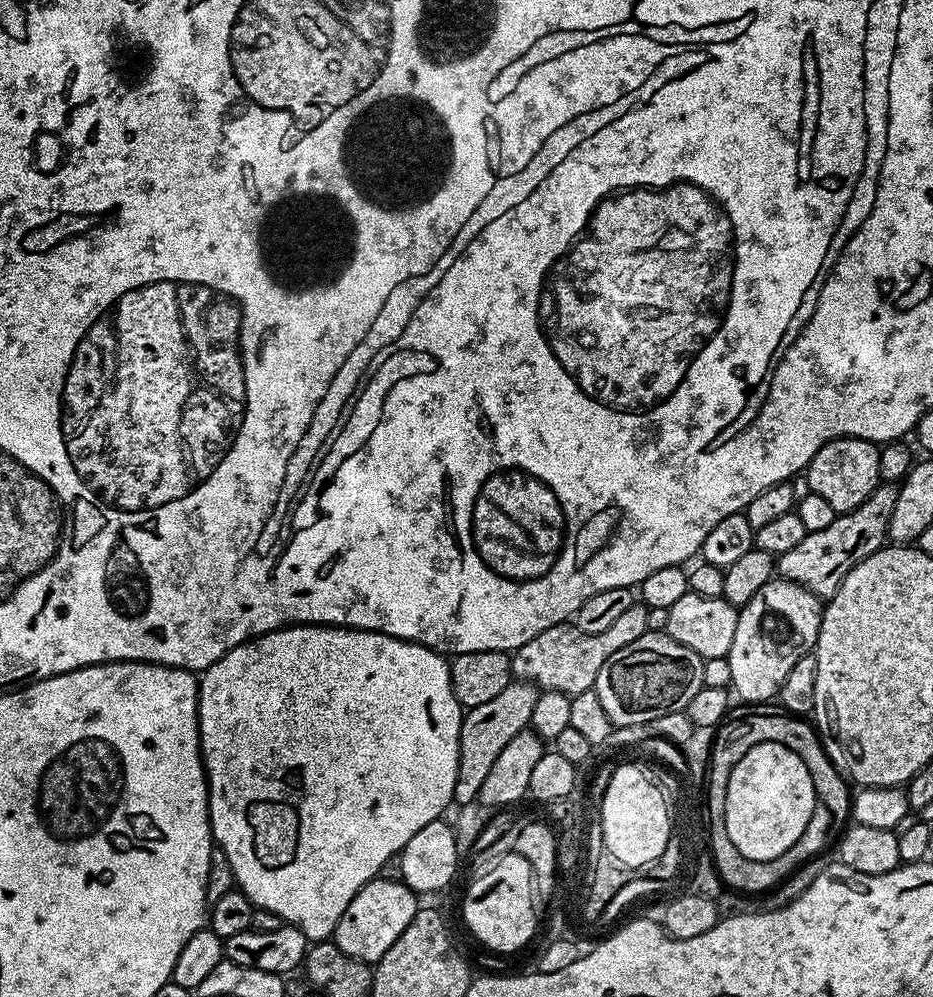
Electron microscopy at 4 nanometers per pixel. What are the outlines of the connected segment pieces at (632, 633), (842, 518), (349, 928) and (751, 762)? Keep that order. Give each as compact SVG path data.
M633 602L630 610L622 613L612 625L606 626L606 630L598 634L586 634L572 622L550 626L542 630L538 638L530 638L530 642L511 653L512 675L517 681L531 682L543 691L561 692L570 697L593 691L598 670L602 670L606 658L610 658L610 654L618 654L622 646L630 646L630 642L635 642L642 638L642 634L649 632L646 626L647 613L648 609L643 603Z
M881 482L876 489L854 510L837 515L830 526L823 530L808 532L794 550L786 550L786 554L775 557L774 568L783 579L801 584L821 598L831 598L838 590L841 580L858 566L870 554L885 547L888 540L890 514L894 514L894 506L898 503L899 487L892 482Z
M379 878L371 880L368 884L354 894L350 906L338 918L338 926L334 933L336 949L355 960L361 960L363 964L372 966L377 960L398 942L398 934L410 926L414 914L418 911L417 893L404 885L403 880L398 882L386 882Z
M776 741L758 742L739 758L729 776L726 790L725 828L723 835L737 846L739 853L756 862L770 862L786 852L799 840L805 839L808 823L818 811L817 795L806 763L794 751Z

